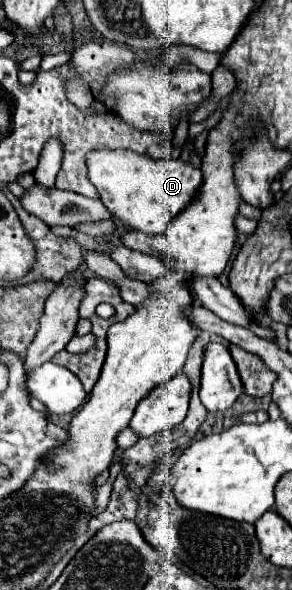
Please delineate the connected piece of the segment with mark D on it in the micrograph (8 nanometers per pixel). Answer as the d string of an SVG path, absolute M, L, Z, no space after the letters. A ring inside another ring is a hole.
M94 149L94 151L88 151L86 167L88 167L88 179L96 187L100 201L106 205L106 209L114 217L118 217L126 227L136 229L136 231L144 231L150 235L164 233L164 229L168 229L168 225L172 223L172 217L176 217L196 197L196 191L202 183L200 169L196 169L188 161L172 159L172 157L152 159L152 157L146 157L146 155L130 151L130 149Z

